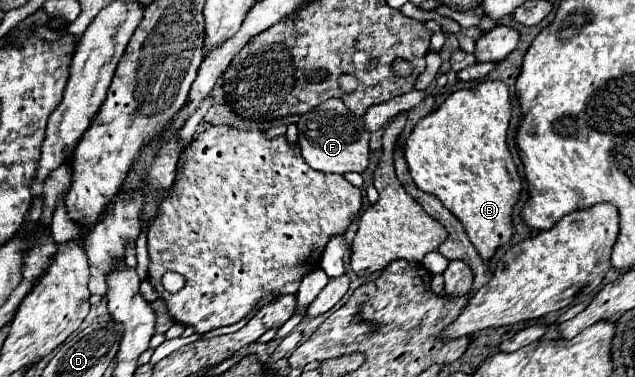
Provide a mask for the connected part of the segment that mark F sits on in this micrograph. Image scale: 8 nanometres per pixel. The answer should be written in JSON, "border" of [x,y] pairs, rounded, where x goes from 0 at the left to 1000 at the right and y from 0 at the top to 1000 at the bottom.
{"border":[[[517,263],[501,284],[479,300],[469,321],[469,390],[476,395],[479,427],[510,459],[570,459],[580,443],[583,422],[583,347],[573,337],[573,316],[561,310],[545,289],[535,263]]]}

